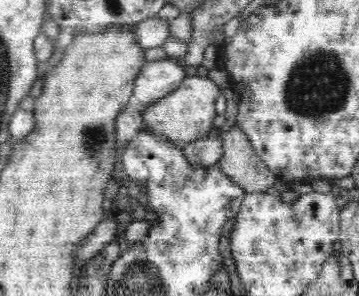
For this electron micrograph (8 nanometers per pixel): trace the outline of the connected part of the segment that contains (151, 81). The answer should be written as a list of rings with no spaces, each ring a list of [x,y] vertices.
[[[173,60],[147,61],[135,78],[133,95],[143,108],[151,108],[179,88],[184,77],[183,67]]]

